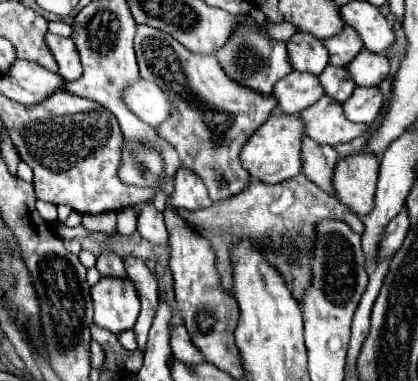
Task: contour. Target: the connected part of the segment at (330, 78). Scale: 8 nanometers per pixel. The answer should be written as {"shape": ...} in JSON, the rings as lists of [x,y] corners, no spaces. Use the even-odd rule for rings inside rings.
{"shape":[[[327,65],[327,69],[319,75],[319,79],[321,79],[321,85],[325,87],[325,93],[339,103],[345,103],[351,97],[353,89],[357,87],[345,67]]]}

